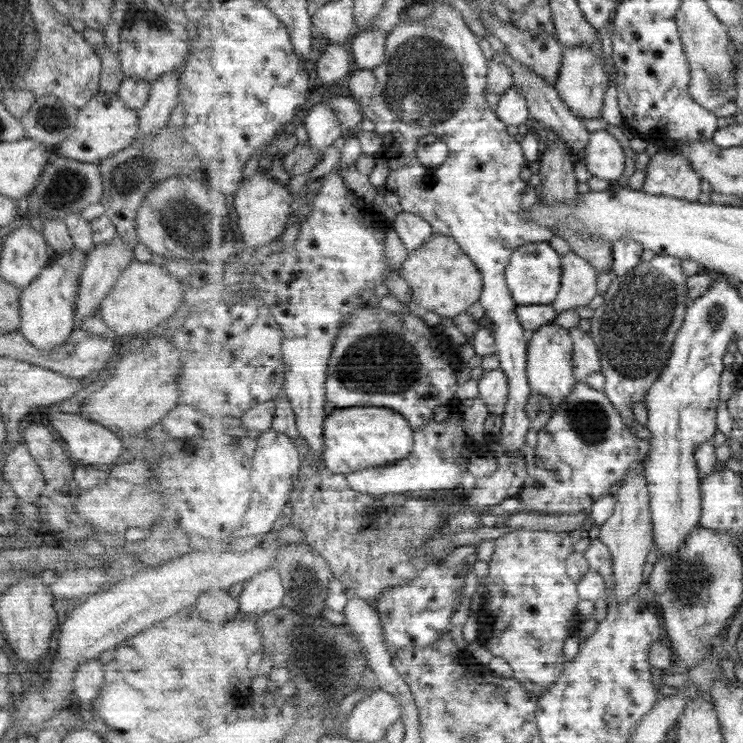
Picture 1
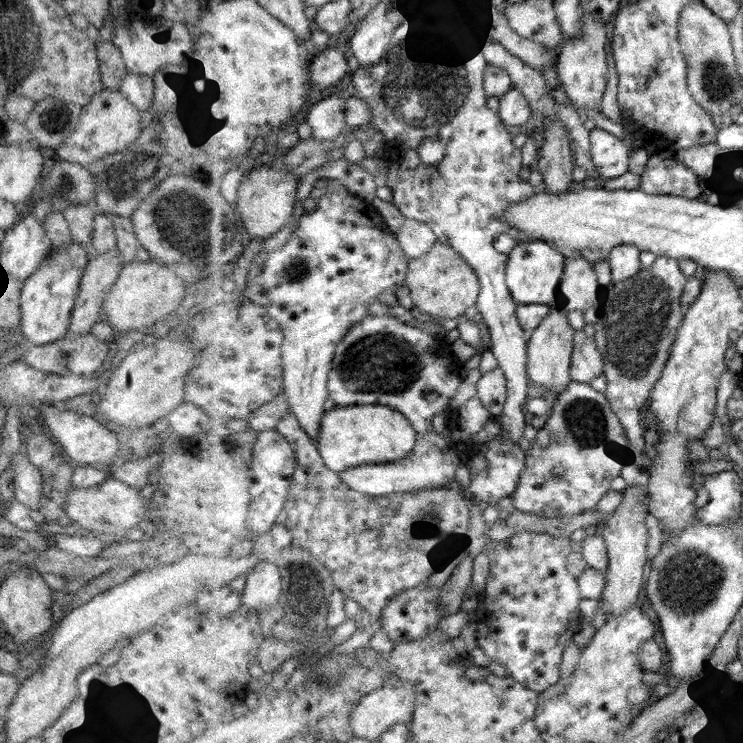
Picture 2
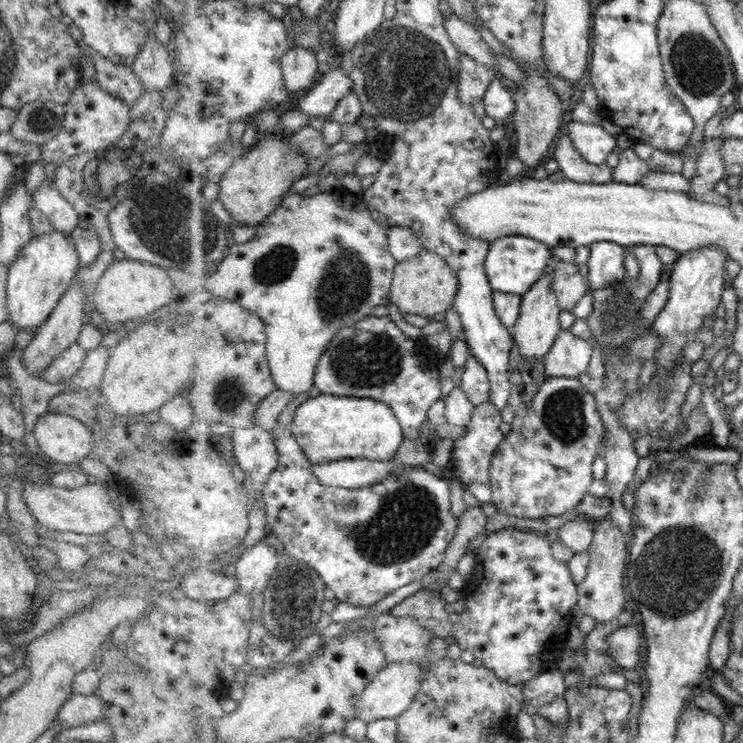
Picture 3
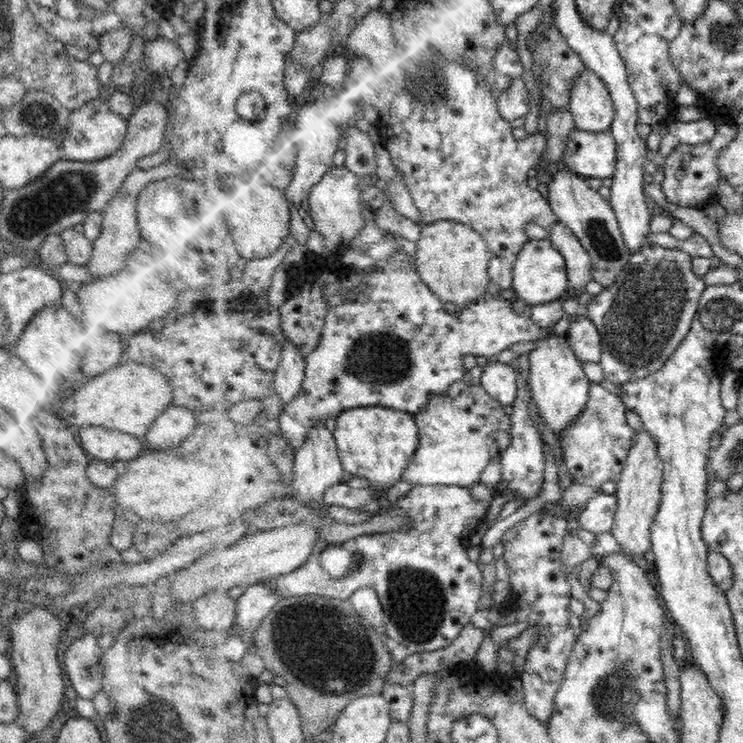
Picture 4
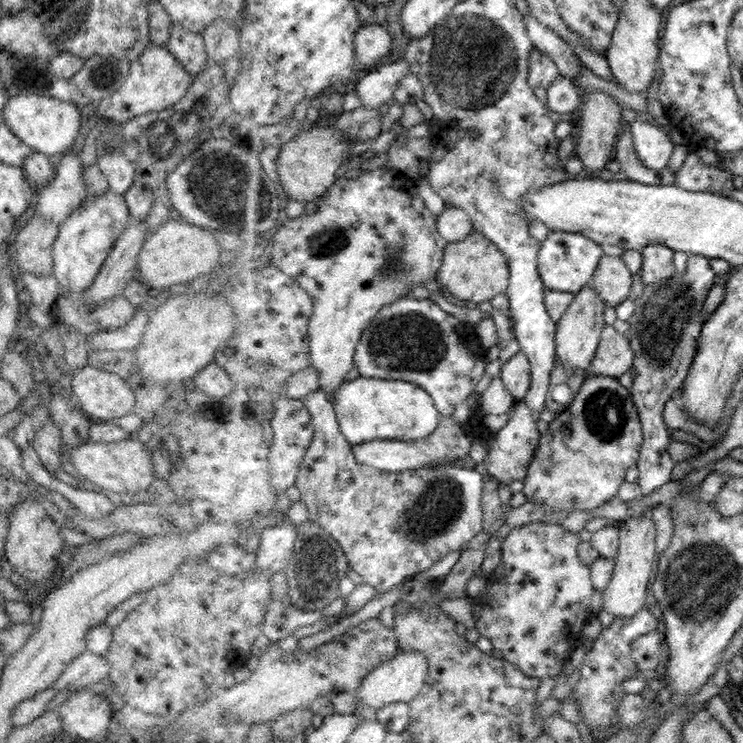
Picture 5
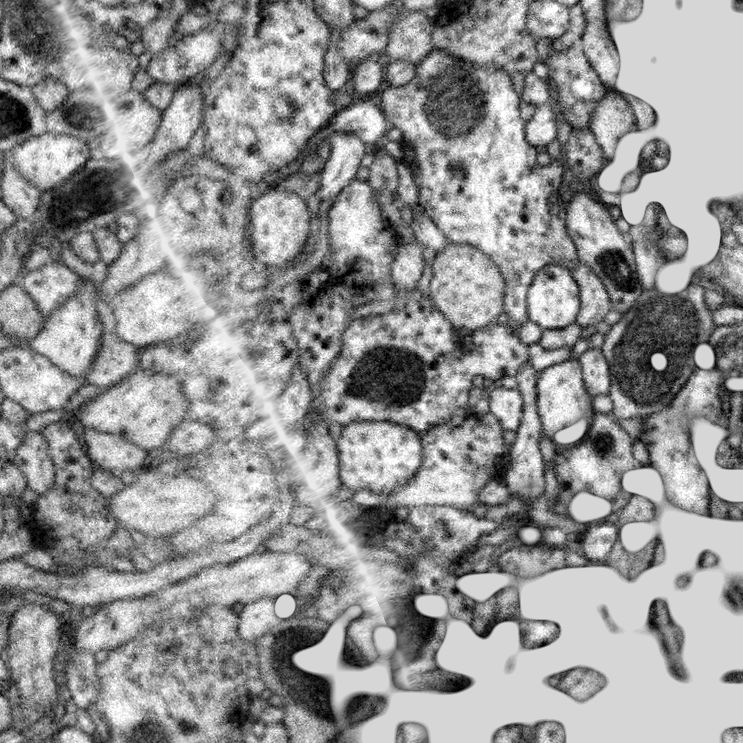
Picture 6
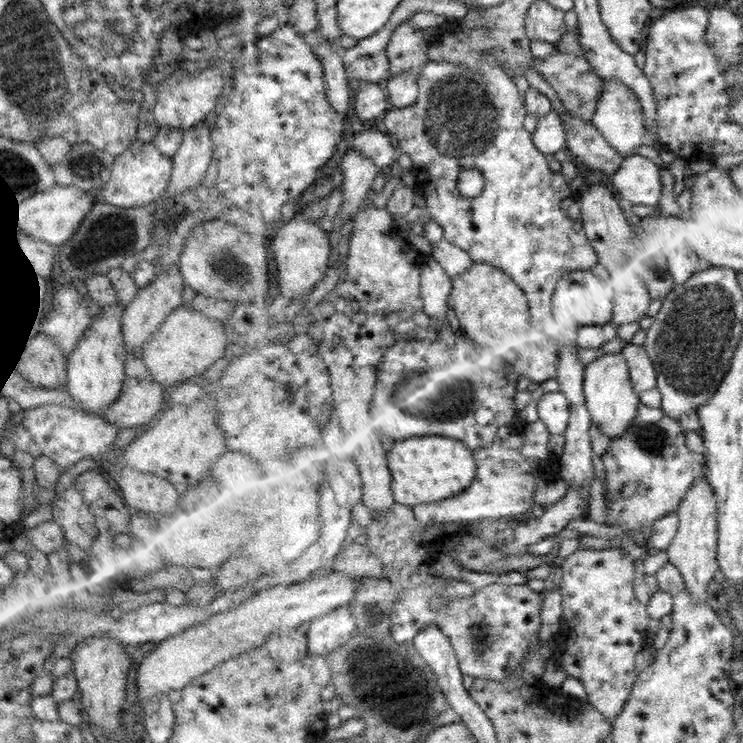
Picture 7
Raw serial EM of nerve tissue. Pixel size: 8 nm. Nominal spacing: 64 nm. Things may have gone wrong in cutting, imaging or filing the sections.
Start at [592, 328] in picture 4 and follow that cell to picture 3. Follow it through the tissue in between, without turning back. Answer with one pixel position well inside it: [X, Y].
[570, 357]

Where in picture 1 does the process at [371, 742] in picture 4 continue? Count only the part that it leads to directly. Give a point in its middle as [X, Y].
[370, 720]

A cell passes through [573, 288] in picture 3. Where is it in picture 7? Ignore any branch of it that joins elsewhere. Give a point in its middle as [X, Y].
[634, 299]

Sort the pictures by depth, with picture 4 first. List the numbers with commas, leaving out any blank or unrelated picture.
4, 6, 7, 1, 2, 5, 3

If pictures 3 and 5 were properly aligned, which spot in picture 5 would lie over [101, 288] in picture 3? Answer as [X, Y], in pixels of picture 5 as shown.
[152, 247]

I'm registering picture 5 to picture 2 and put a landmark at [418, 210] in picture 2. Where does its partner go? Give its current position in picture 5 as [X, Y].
[455, 191]

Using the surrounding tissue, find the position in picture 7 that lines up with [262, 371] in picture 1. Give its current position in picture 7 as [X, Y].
[311, 411]

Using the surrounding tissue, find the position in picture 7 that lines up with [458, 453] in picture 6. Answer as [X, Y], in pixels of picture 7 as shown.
[511, 461]

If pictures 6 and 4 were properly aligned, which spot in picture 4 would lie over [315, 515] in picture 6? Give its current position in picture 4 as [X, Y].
[305, 495]

